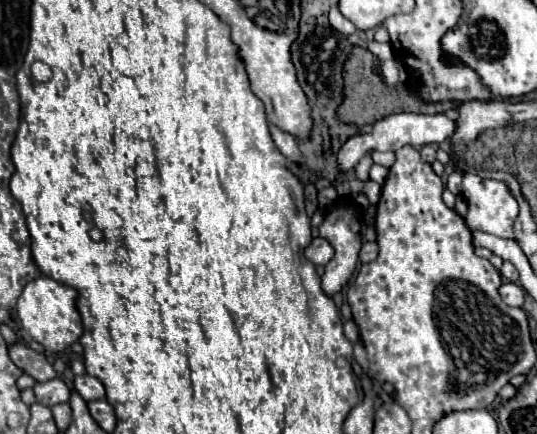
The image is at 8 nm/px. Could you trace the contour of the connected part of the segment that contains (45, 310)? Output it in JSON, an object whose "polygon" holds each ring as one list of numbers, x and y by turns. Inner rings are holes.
{"polygon":[[39,276,31,280,19,300,17,300,17,318,21,322,21,328,25,334,29,334,35,342,39,342,49,352,61,352,67,346,71,346,75,340,79,340,83,332,81,316,77,312,77,290,69,288,49,276]]}

